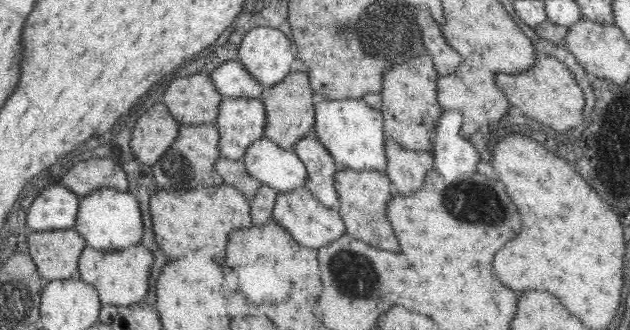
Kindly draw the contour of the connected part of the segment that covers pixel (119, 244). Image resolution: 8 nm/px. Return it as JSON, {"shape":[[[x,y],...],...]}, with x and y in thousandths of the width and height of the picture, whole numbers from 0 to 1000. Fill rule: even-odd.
{"shape":[[[165,570],[148,579],[125,606],[119,697],[138,739],[159,761],[189,761],[221,742],[227,727],[227,648],[216,591],[205,579]]]}

